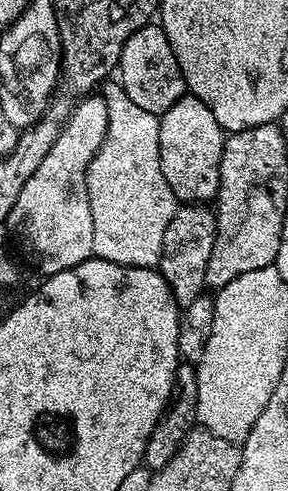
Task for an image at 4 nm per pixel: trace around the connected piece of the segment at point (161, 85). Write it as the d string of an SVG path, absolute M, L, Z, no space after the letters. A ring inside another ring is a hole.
M157 23L139 27L139 31L135 31L127 43L123 43L121 62L117 65L116 72L127 96L139 107L158 115L166 113L187 93L179 59L175 59L175 51L171 51L171 43L167 43L167 35Z

